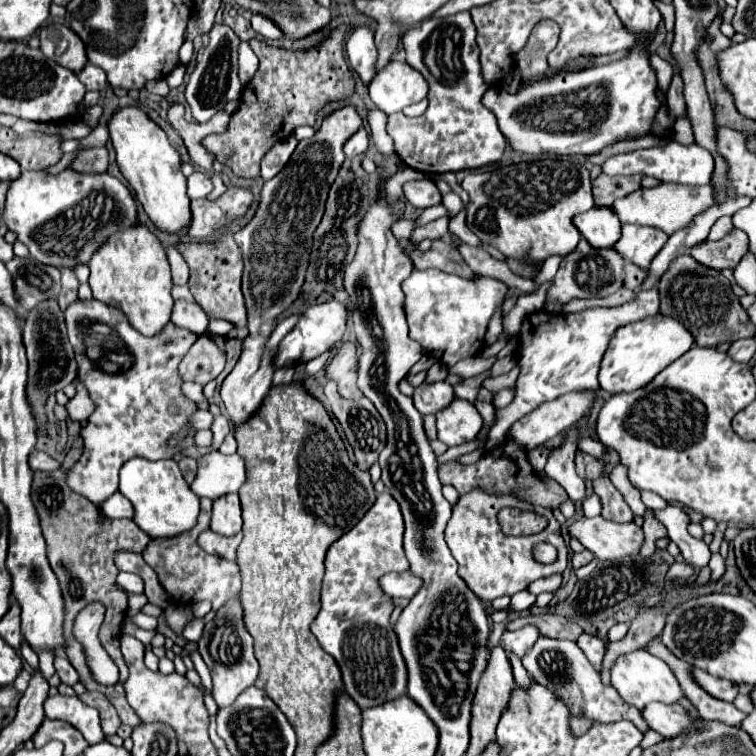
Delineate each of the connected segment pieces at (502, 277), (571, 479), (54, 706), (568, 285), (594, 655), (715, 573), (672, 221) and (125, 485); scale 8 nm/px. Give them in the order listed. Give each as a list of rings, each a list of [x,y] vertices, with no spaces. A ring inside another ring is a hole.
[[[459,243],[457,245],[457,251],[461,253],[461,257],[465,259],[465,263],[477,271],[477,275],[481,277],[495,277],[499,281],[503,281],[507,287],[517,287],[525,293],[531,293],[533,291],[533,281],[531,279],[525,279],[525,277],[519,277],[515,275],[505,261],[497,261],[493,259],[487,251],[481,251],[481,249],[475,249],[475,247],[469,247],[465,243]]]
[[[571,429],[567,441],[551,451],[549,461],[545,465],[545,473],[551,479],[555,479],[561,487],[565,487],[571,501],[583,501],[587,493],[585,493],[585,481],[575,471],[575,461],[573,461],[575,451],[577,451],[577,431]]]
[[[65,695],[47,697],[43,707],[45,707],[45,717],[63,719],[71,723],[73,727],[77,727],[77,731],[81,731],[81,735],[85,737],[89,745],[105,739],[101,725],[99,725],[97,709],[81,703],[77,695],[75,697],[65,697]]]
[[[585,239],[579,241],[577,249],[561,259],[559,271],[553,277],[551,287],[547,289],[545,307],[551,303],[565,305],[573,299],[591,299],[591,297],[607,297],[623,287],[623,257],[613,249],[597,249],[591,247]]]
[[[583,633],[579,637],[579,643],[583,647],[583,653],[587,655],[587,659],[593,663],[593,667],[597,669],[597,673],[601,673],[601,663],[603,663],[603,653],[605,653],[605,647],[603,647],[603,641],[597,639],[597,637],[589,637],[587,633]]]
[[[720,553],[712,554],[709,567],[711,569],[711,580],[718,580],[725,572],[725,560]]]
[[[659,183],[653,189],[639,189],[617,199],[617,203],[613,203],[613,211],[617,213],[623,225],[633,223],[633,225],[657,227],[665,231],[667,235],[673,235],[681,227],[689,227],[695,215],[701,215],[701,211],[713,205],[717,205],[717,191],[713,185],[689,187],[689,185],[679,185],[679,183]]]
[[[141,457],[129,459],[121,467],[119,475],[119,491],[133,503],[135,515],[133,521],[141,531],[145,531],[153,539],[169,539],[189,531],[197,523],[199,515],[199,497],[193,495],[189,485],[185,483],[179,465],[169,461],[149,461]]]

